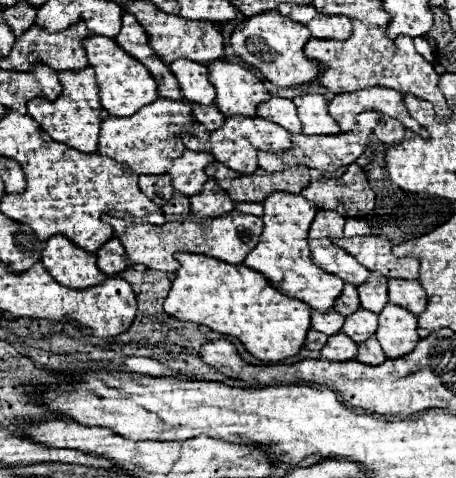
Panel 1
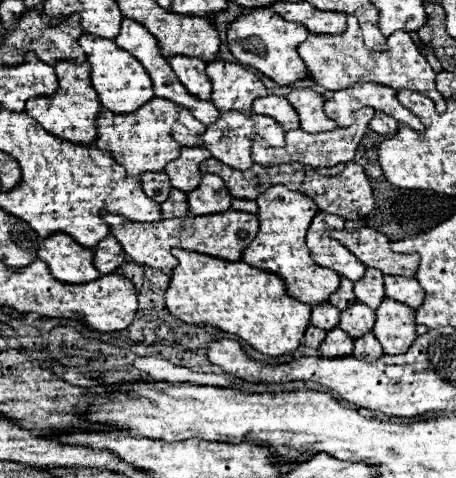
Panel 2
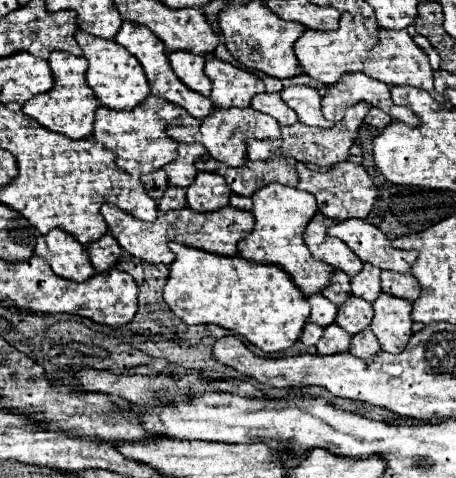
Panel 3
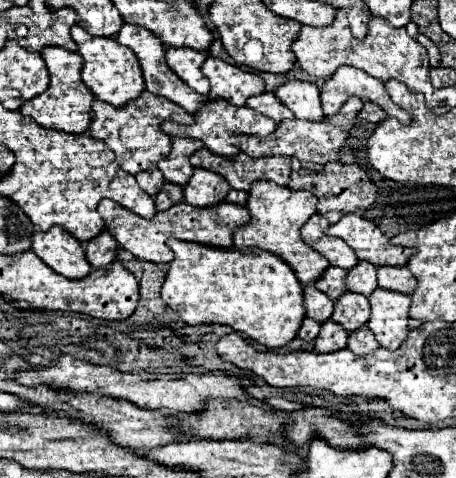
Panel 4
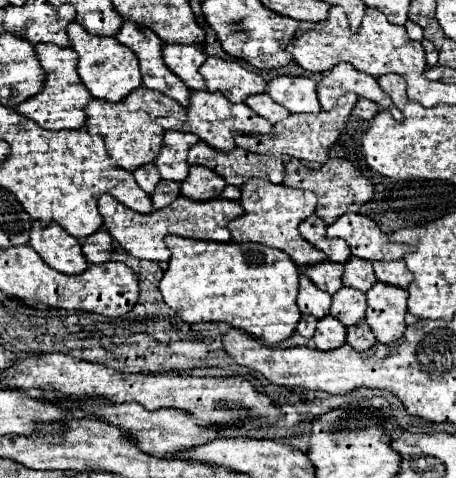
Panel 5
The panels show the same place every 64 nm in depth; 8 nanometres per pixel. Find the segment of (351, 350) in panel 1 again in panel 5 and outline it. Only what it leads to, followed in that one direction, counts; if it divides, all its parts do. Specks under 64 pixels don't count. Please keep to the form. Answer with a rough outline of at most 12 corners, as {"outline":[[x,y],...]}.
{"outline":[[332,314],[318,320],[314,340],[318,350],[346,342],[346,328]]}

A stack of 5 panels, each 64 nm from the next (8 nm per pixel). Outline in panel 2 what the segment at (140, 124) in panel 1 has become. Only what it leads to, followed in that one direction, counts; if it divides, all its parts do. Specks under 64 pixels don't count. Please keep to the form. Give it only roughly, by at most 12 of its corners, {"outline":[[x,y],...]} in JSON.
{"outline":[[152,98],[138,112],[96,120],[100,150],[128,176],[180,156],[182,108]]}

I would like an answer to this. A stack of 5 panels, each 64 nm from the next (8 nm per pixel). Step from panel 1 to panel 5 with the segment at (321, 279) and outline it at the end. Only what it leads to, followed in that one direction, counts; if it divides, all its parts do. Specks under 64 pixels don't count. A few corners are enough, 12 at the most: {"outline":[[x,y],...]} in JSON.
{"outline":[[252,178],[244,214],[228,222],[234,242],[280,248],[296,266],[326,260],[298,232],[314,192]]}

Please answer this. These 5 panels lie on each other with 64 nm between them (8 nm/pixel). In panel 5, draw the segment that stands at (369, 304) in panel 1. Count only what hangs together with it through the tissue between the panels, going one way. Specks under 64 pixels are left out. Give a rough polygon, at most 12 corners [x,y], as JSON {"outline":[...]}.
{"outline":[[370,260],[344,264],[346,286],[366,292],[374,282]]}

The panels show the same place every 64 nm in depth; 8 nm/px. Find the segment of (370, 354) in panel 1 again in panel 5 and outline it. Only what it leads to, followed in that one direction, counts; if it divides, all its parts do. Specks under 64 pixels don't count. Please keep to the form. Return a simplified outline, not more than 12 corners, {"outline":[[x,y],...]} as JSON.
{"outline":[[364,320],[346,328],[346,342],[364,352],[376,338]]}

